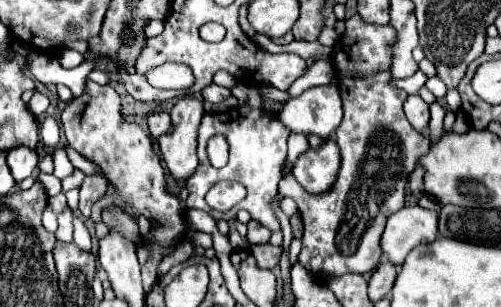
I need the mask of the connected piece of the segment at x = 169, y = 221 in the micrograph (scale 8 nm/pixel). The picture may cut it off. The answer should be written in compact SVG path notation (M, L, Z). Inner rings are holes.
M87 84L85 94L73 99L61 114L61 122L65 128L67 142L73 150L87 156L95 164L99 164L105 172L105 176L115 184L115 188L123 194L127 206L123 208L127 214L139 218L149 218L149 238L155 234L155 252L151 254L151 260L143 266L143 288L149 290L155 280L155 268L159 264L161 246L169 244L175 236L179 236L185 230L185 212L181 208L181 202L177 196L169 194L165 190L165 170L159 162L159 156L153 150L151 138L137 126L129 124L121 118L121 102L119 94L111 86L99 84ZM147 270L151 270L153 276L147 276Z

